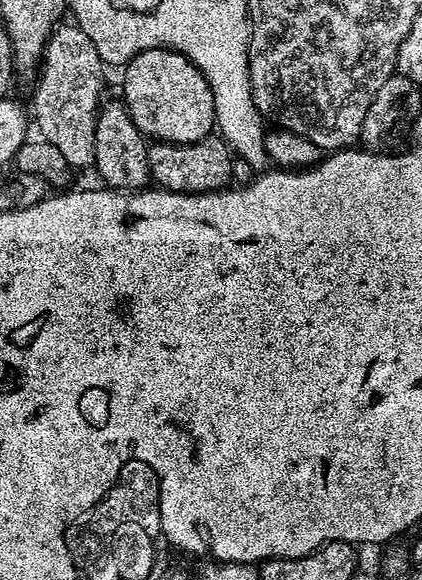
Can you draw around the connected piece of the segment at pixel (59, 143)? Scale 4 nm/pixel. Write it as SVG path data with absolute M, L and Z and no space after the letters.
M77 24L66 25L59 25L46 41L37 75L38 83L34 86L32 122L38 125L37 133L48 144L53 144L72 168L89 167L94 161L98 107L104 101L104 63L96 52L96 44L88 40L88 35Z

